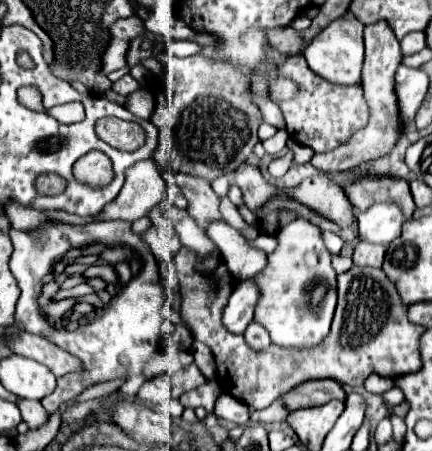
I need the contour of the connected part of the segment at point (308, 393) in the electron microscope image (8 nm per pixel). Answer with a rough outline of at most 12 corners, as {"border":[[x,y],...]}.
{"border":[[308,380],[282,396],[292,410],[344,400],[336,380]]}

